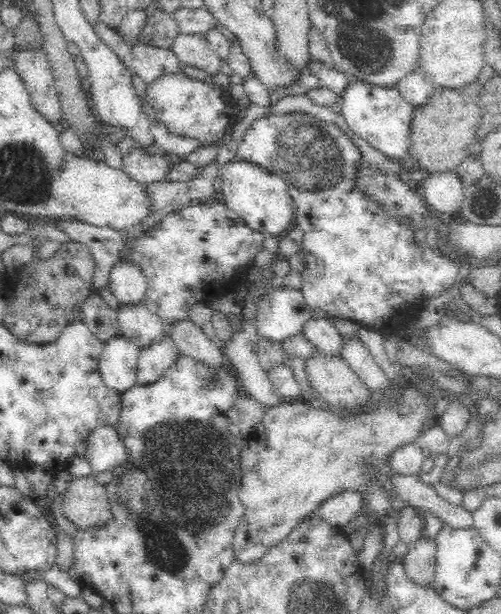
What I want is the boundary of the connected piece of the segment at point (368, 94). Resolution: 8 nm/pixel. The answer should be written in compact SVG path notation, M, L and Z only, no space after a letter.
M351 81L337 109L348 128L366 144L380 150L386 157L404 160L411 156L412 120L415 108L406 102L396 87L380 88L360 81Z

